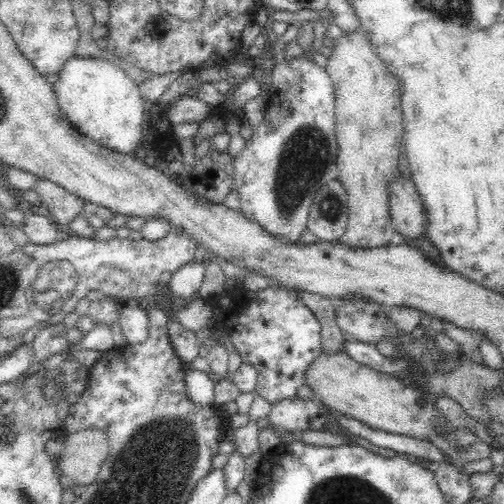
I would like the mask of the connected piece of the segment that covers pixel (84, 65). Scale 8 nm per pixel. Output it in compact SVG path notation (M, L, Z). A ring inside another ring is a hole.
M74 55L53 80L54 94L64 118L80 132L106 148L133 155L150 113L136 85L120 68L100 58Z

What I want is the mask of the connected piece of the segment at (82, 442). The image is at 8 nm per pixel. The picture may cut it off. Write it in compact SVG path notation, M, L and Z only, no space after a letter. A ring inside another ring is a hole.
M82 429L66 435L66 448L60 455L59 465L63 476L73 481L75 487L84 487L96 480L102 464L109 456L107 437L98 429Z

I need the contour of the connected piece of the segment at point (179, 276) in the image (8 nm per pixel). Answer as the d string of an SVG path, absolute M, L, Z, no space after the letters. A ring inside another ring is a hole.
M201 256L197 260L188 260L186 264L180 265L180 268L172 274L172 278L168 282L171 292L176 297L190 299L196 295L200 288L204 280L205 270L206 264Z

